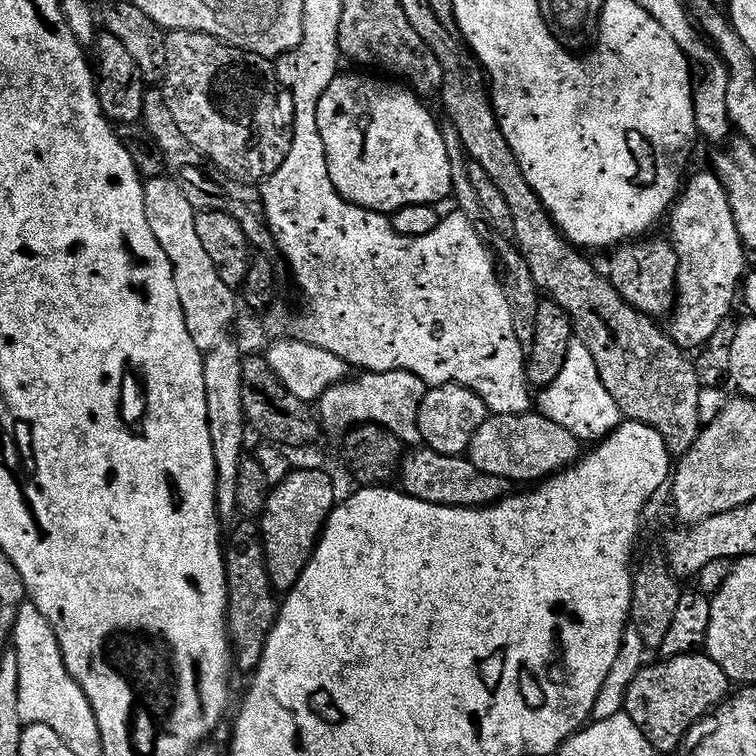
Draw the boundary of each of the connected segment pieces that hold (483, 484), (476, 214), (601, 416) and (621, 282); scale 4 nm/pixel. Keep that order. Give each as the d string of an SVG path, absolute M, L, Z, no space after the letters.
M427 446L409 452L412 453L403 457L398 469L399 487L422 502L447 508L491 508L509 495L509 481L478 470L478 466L464 456L443 456Z
M466 182L464 186L465 198L464 208L460 214L464 216L474 227L475 233L482 238L484 244L487 244L493 250L497 263L502 273L502 283L504 293L510 305L511 321L514 327L514 334L518 337L518 342L527 350L534 346L535 327L537 326L538 306L542 299L537 284L534 282L534 276L530 271L530 266L522 258L522 254L515 243L491 226L488 219L483 214L482 206L479 205L478 193L475 191L473 183Z
M574 340L567 350L566 363L558 378L541 391L542 408L540 414L550 421L562 426L582 442L599 442L616 431L623 423L624 417L620 407L606 386L602 385L597 363L584 343Z
M644 238L639 242L621 244L611 253L613 272L610 277L614 290L636 312L653 318L667 317L676 306L676 279L678 278L678 254L667 239Z

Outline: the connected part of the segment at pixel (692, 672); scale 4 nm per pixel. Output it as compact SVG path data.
M695 654L686 656L676 656L672 659L661 659L661 664L649 663L634 678L634 682L630 682L630 690L626 694L626 702L624 703L624 711L634 722L634 726L638 726L638 730L642 730L642 734L646 734L646 738L655 747L657 753L672 752L684 740L684 735L707 714L708 711L719 709L721 705L729 699L730 681L728 675L722 670L722 666L718 666L718 662L714 662L706 654Z

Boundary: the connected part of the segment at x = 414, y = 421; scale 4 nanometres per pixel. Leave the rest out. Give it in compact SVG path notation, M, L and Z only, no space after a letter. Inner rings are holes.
M364 372L360 377L335 384L318 401L318 419L323 431L347 433L361 424L376 424L408 446L421 443L418 410L429 385L409 372Z

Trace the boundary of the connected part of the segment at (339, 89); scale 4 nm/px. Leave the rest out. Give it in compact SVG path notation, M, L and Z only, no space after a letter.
M356 72L349 76L336 75L318 102L318 134L322 134L322 146L326 150L330 182L334 182L344 200L367 212L391 214L411 204L439 205L439 200L446 199L452 192L452 160L435 118L424 105L427 103L391 79Z

